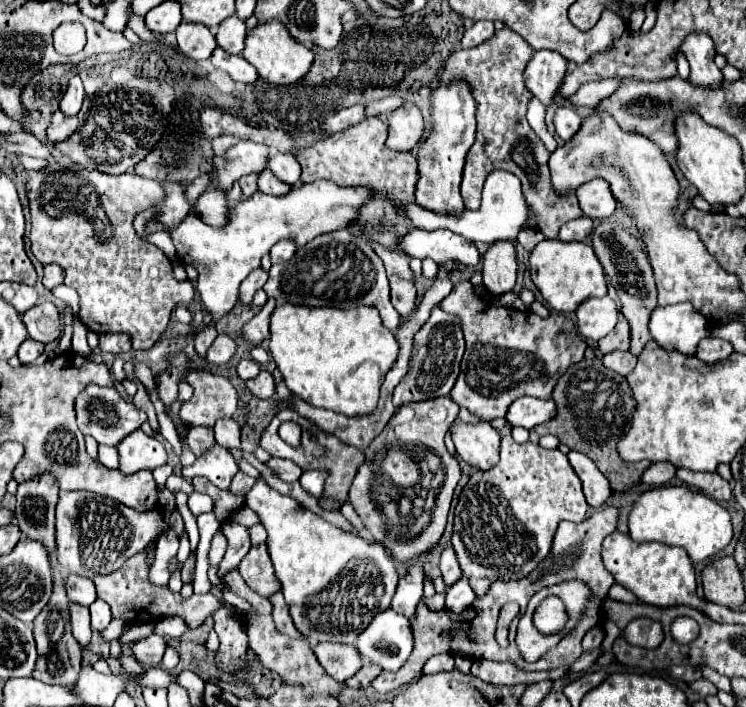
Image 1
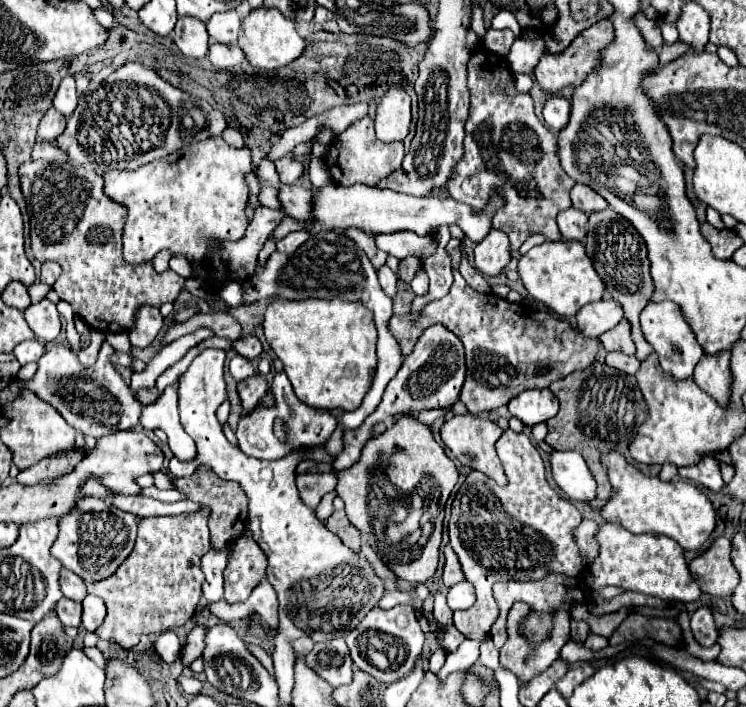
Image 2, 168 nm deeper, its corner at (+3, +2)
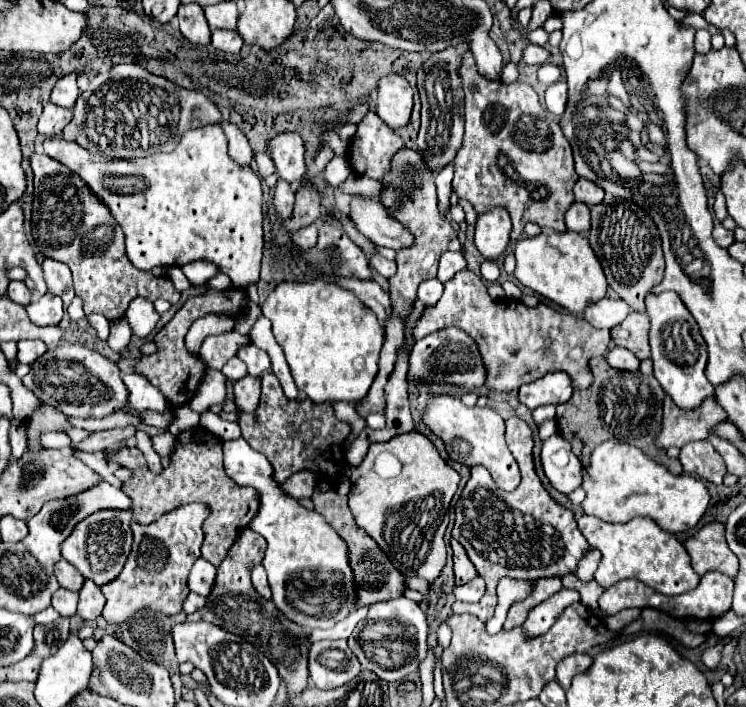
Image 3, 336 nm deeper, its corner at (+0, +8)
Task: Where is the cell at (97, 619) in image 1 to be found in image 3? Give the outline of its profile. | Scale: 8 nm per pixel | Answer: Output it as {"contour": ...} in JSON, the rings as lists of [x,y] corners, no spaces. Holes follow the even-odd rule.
{"contour":[[[86,581],[82,591],[78,591],[80,603],[78,603],[78,615],[84,621],[98,619],[102,615],[102,609],[106,605],[106,597],[102,597],[100,587],[94,581]]]}

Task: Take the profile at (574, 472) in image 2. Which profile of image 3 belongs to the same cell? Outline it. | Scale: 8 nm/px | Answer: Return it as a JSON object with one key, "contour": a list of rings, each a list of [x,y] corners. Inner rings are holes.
{"contour":[[[552,435],[542,445],[542,467],[554,489],[570,495],[584,481],[582,463],[572,453],[570,443],[558,435]]]}

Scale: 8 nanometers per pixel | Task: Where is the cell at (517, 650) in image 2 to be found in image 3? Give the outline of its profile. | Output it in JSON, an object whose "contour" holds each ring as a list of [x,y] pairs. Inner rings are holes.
{"contour":[[[562,587],[558,593],[554,593],[546,601],[538,603],[536,607],[532,607],[528,611],[526,621],[522,623],[522,629],[524,629],[526,637],[532,639],[532,637],[544,635],[546,629],[550,629],[558,621],[558,617],[564,613],[566,605],[572,605],[576,601],[580,601],[580,593],[574,591],[574,589],[564,589]]]}

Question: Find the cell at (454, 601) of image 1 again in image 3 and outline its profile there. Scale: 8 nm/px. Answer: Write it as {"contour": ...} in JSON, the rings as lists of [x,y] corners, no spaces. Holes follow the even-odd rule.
{"contour":[[[476,577],[476,579],[472,579],[472,581],[464,583],[464,585],[456,585],[454,587],[454,597],[458,601],[466,601],[466,603],[478,601],[482,597],[482,593],[484,593],[484,581],[482,581],[482,577]]]}

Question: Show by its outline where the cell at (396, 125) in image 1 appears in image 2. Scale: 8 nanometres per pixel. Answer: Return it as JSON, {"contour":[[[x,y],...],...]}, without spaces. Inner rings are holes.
{"contour":[[[391,87],[377,103],[375,131],[381,141],[403,141],[411,125],[411,97],[401,87]]]}

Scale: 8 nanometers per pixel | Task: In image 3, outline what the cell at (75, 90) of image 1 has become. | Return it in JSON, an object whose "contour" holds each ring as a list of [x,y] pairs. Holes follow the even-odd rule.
{"contour":[[[70,73],[70,75],[64,75],[62,79],[58,79],[58,83],[52,89],[50,101],[56,105],[62,105],[62,107],[72,107],[76,103],[78,95],[80,95],[80,89],[76,85],[76,73]]]}

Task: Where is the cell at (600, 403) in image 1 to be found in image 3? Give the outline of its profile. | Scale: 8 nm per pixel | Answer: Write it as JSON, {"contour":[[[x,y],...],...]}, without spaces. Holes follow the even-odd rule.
{"contour":[[[594,357],[590,361],[590,371],[592,371],[592,385],[588,389],[574,389],[570,401],[562,403],[556,407],[556,421],[558,421],[558,431],[560,431],[560,437],[564,437],[572,449],[574,449],[574,455],[582,461],[582,465],[588,469],[590,467],[590,455],[592,451],[602,443],[602,441],[620,441],[620,443],[626,443],[626,445],[634,445],[638,449],[642,449],[648,457],[652,457],[656,463],[664,465],[666,469],[670,469],[670,473],[674,475],[680,475],[682,473],[682,465],[678,459],[668,459],[666,457],[666,451],[662,449],[654,449],[652,445],[652,439],[654,435],[658,435],[658,429],[660,429],[660,419],[662,419],[662,399],[664,399],[664,389],[658,385],[656,377],[654,375],[644,375],[640,371],[620,371],[620,369],[614,369],[606,363],[604,357]]]}

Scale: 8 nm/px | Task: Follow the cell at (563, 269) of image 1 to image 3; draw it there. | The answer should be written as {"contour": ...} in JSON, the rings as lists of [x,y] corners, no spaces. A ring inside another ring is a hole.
{"contour":[[[564,231],[552,235],[536,235],[532,239],[520,239],[516,243],[516,279],[530,287],[534,293],[566,307],[570,313],[582,313],[590,303],[606,297],[606,277],[600,261],[588,245],[588,239],[580,233]]]}

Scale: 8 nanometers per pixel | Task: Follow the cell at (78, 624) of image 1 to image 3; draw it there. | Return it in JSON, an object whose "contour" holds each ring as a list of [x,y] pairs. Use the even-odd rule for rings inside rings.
{"contour":[[[58,589],[52,597],[52,607],[62,615],[62,617],[74,617],[76,607],[78,607],[78,593],[76,591],[66,591]]]}

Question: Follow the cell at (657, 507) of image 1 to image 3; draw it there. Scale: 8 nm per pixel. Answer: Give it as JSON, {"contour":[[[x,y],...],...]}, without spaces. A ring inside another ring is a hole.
{"contour":[[[604,441],[590,457],[590,469],[584,469],[586,499],[582,509],[608,523],[626,523],[634,517],[650,517],[664,531],[682,533],[694,529],[708,509],[710,495],[704,483],[690,475],[672,475],[666,467],[648,459],[640,449]]]}

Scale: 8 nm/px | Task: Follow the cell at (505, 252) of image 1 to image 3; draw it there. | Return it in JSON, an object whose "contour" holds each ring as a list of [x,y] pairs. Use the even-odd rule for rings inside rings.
{"contour":[[[492,209],[476,221],[474,243],[484,259],[498,259],[510,241],[510,217],[506,209]]]}

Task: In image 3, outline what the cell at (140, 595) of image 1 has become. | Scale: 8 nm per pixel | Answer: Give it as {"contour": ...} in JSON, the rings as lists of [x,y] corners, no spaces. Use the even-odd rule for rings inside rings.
{"contour":[[[188,503],[166,513],[150,525],[132,525],[134,543],[122,573],[114,581],[100,587],[106,597],[106,607],[102,611],[106,623],[122,625],[134,613],[146,609],[164,615],[178,615],[182,611],[182,603],[190,593],[186,583],[188,573],[194,561],[200,557],[200,545],[204,541],[202,525],[208,515],[210,509],[204,503]]]}

